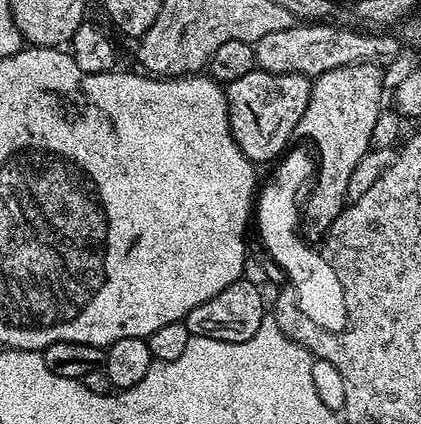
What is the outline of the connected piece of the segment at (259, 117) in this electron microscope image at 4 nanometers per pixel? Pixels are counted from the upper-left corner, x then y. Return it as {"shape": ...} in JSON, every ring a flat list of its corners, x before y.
{"shape":[[259,69,238,77,238,81,227,84,228,120,232,135,242,153,253,164,279,160,286,148,293,142,292,134,297,134,302,117,312,100,312,83,306,75,270,73]]}

